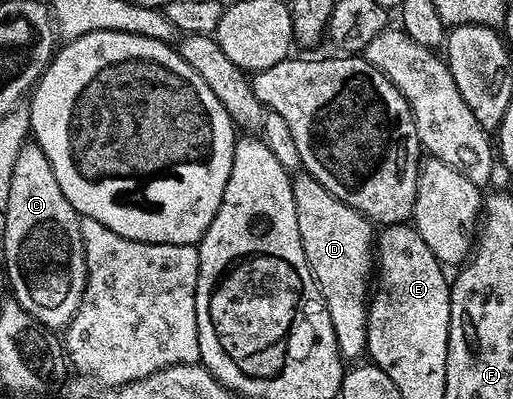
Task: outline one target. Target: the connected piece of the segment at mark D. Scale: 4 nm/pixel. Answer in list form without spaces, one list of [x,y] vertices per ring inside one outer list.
[[[307,175],[297,176],[292,182],[294,191],[294,211],[298,211],[298,235],[302,235],[302,247],[306,251],[308,265],[314,279],[322,291],[326,311],[330,311],[330,323],[334,323],[334,339],[338,339],[338,351],[345,359],[365,356],[367,347],[367,313],[370,298],[368,276],[374,273],[374,230],[373,222],[364,217],[354,207],[342,203],[322,183]]]

